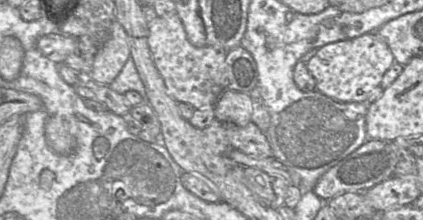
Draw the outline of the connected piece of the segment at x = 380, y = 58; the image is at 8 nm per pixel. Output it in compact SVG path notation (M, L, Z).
M372 32L324 45L306 63L306 68L315 79L316 90L322 94L340 102L368 102L394 62L386 42Z

